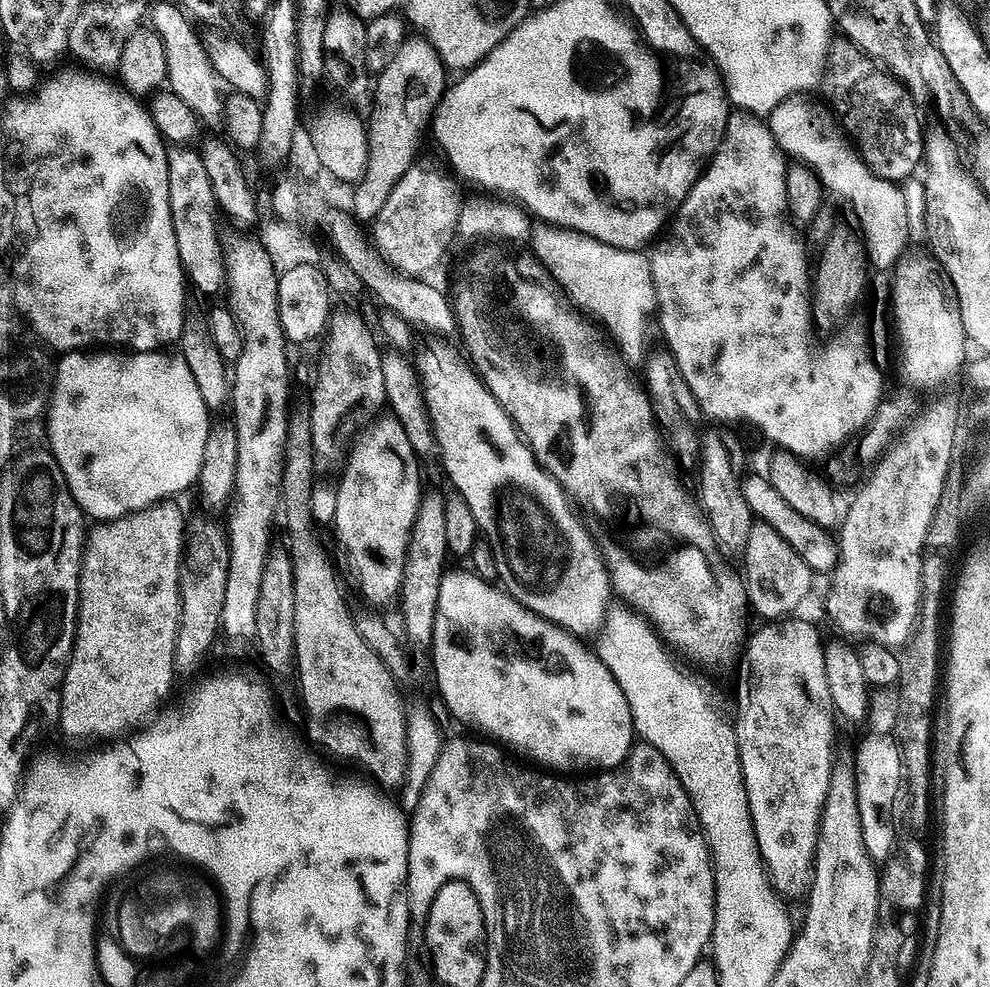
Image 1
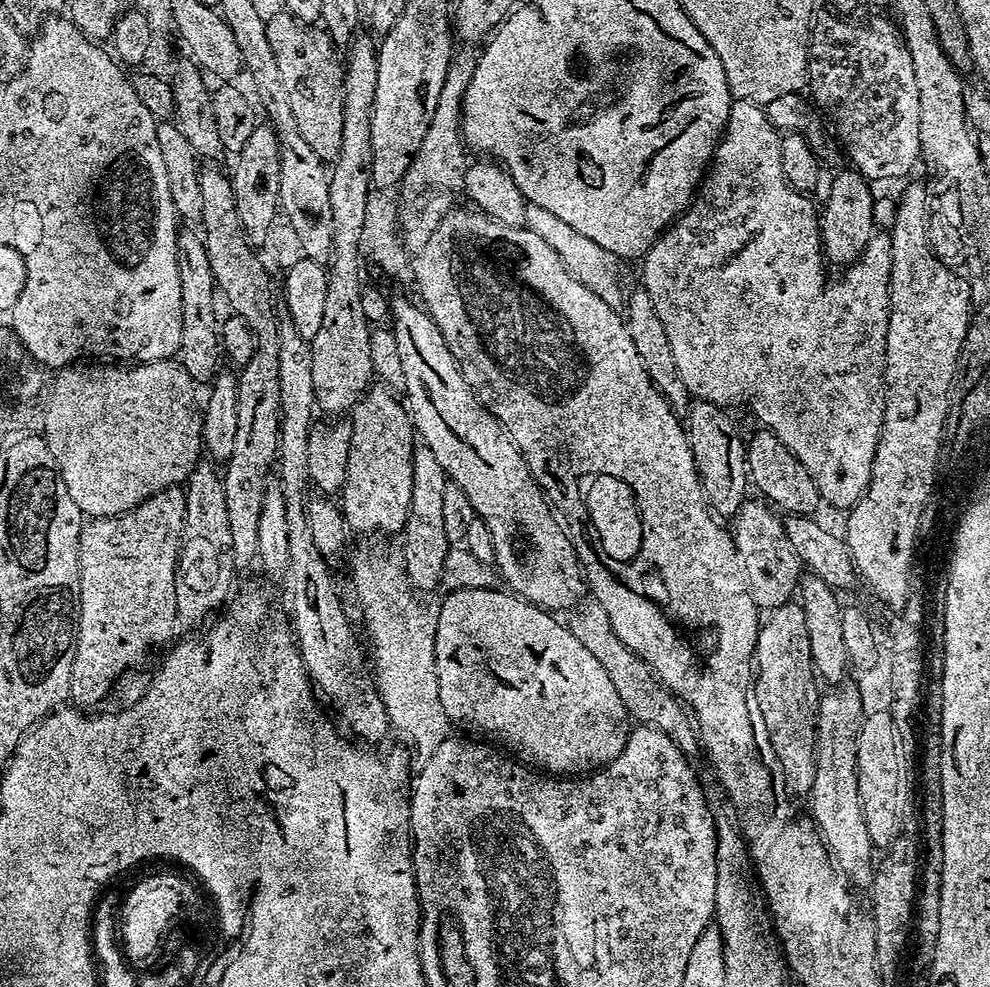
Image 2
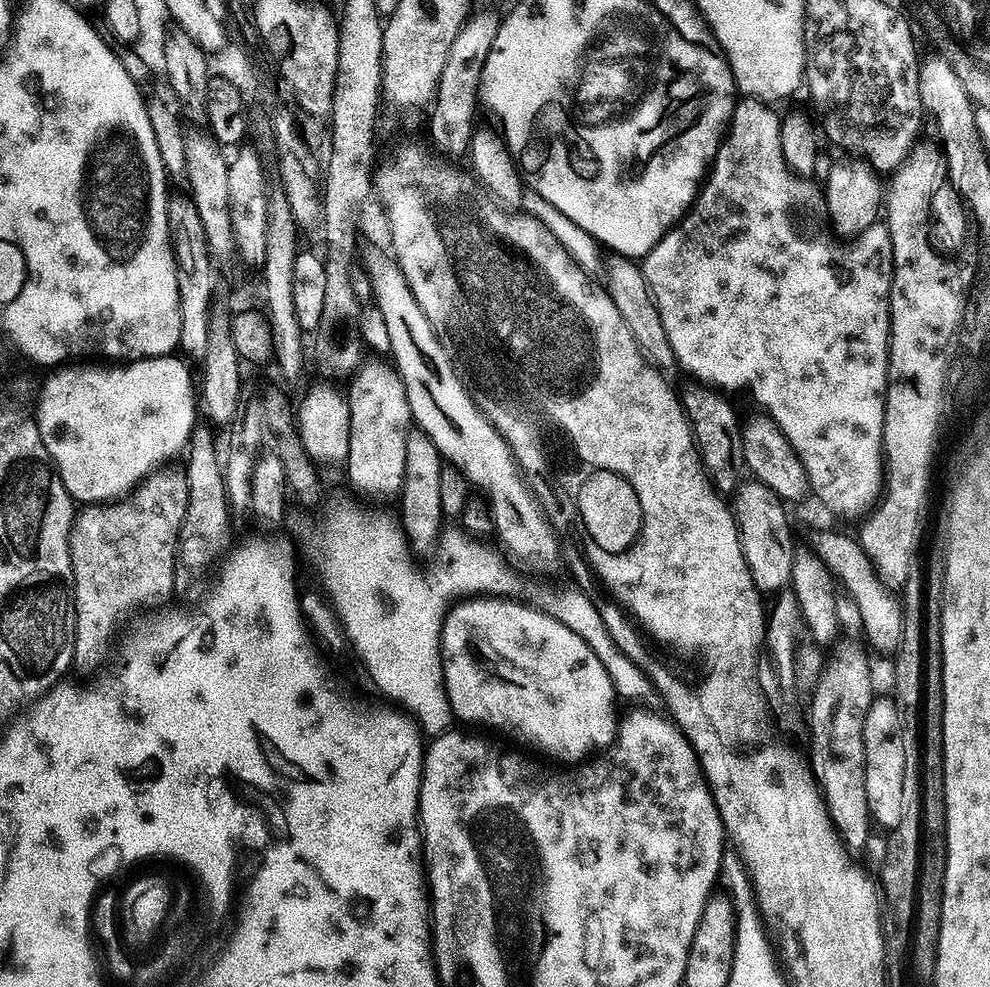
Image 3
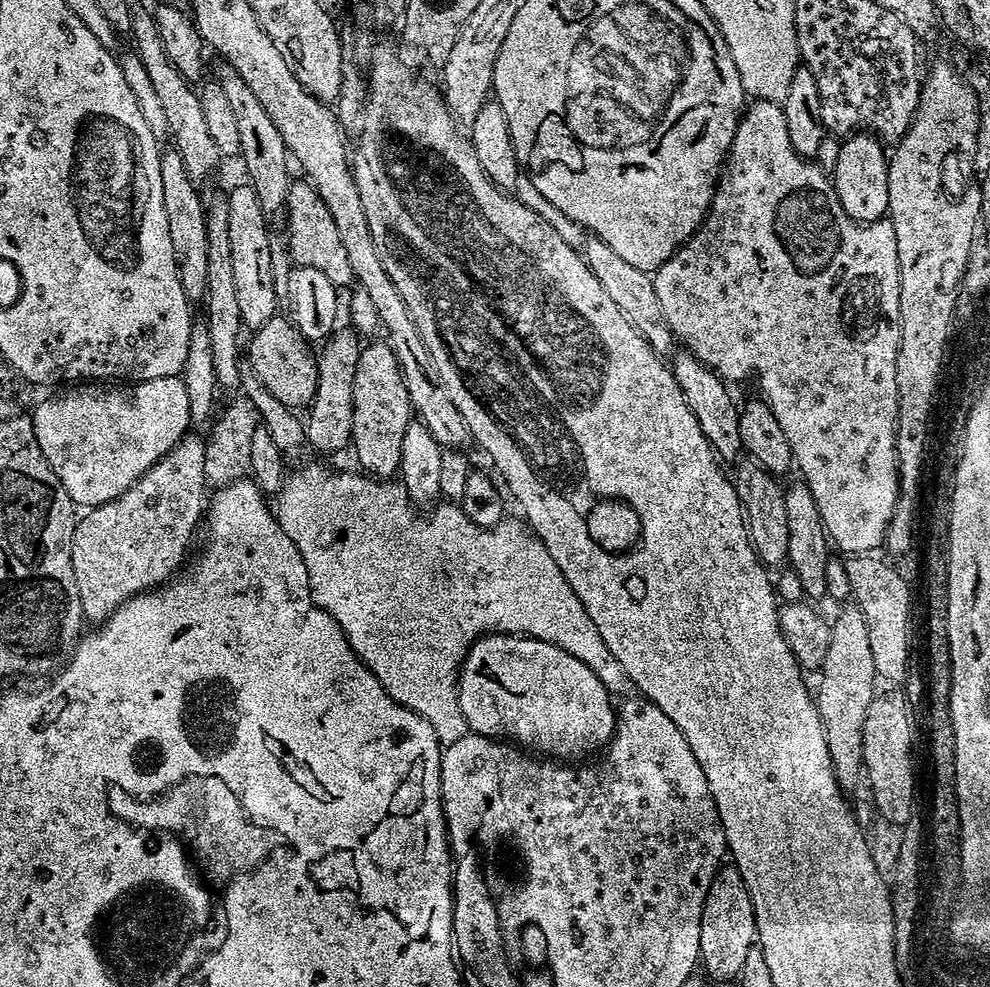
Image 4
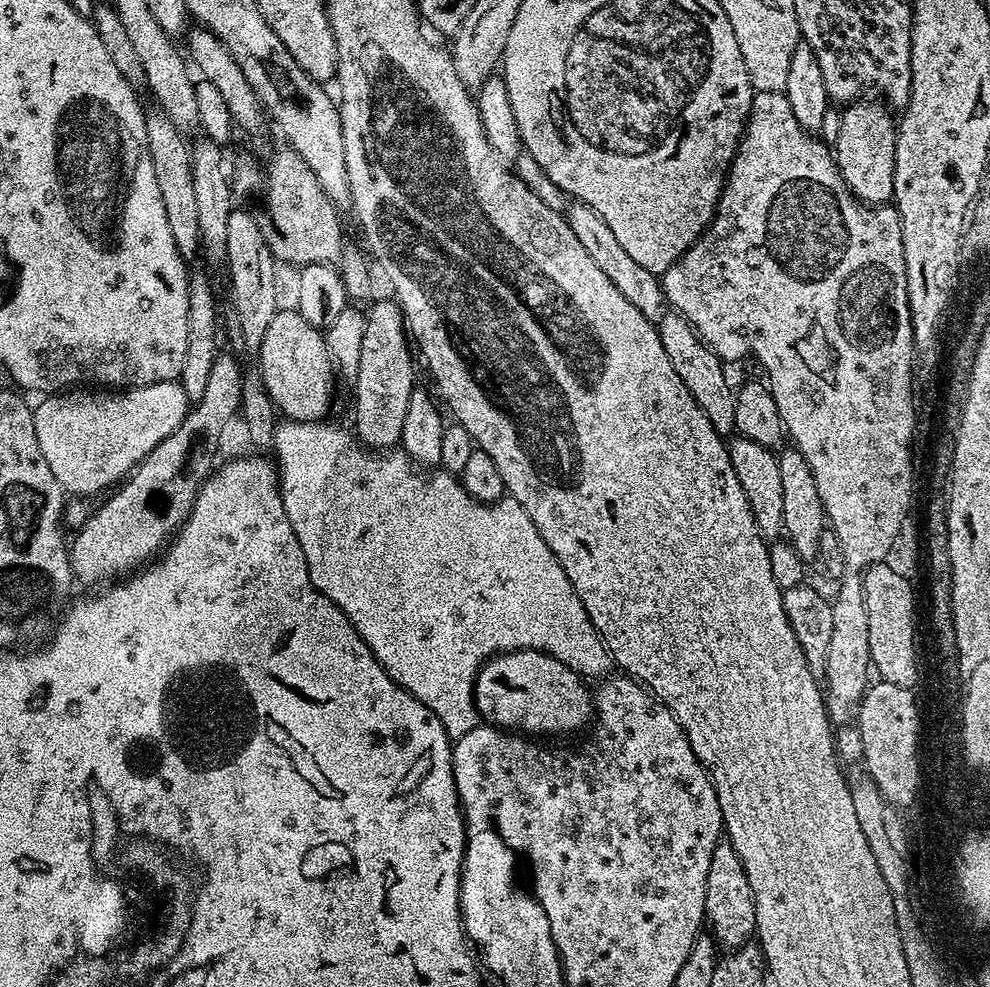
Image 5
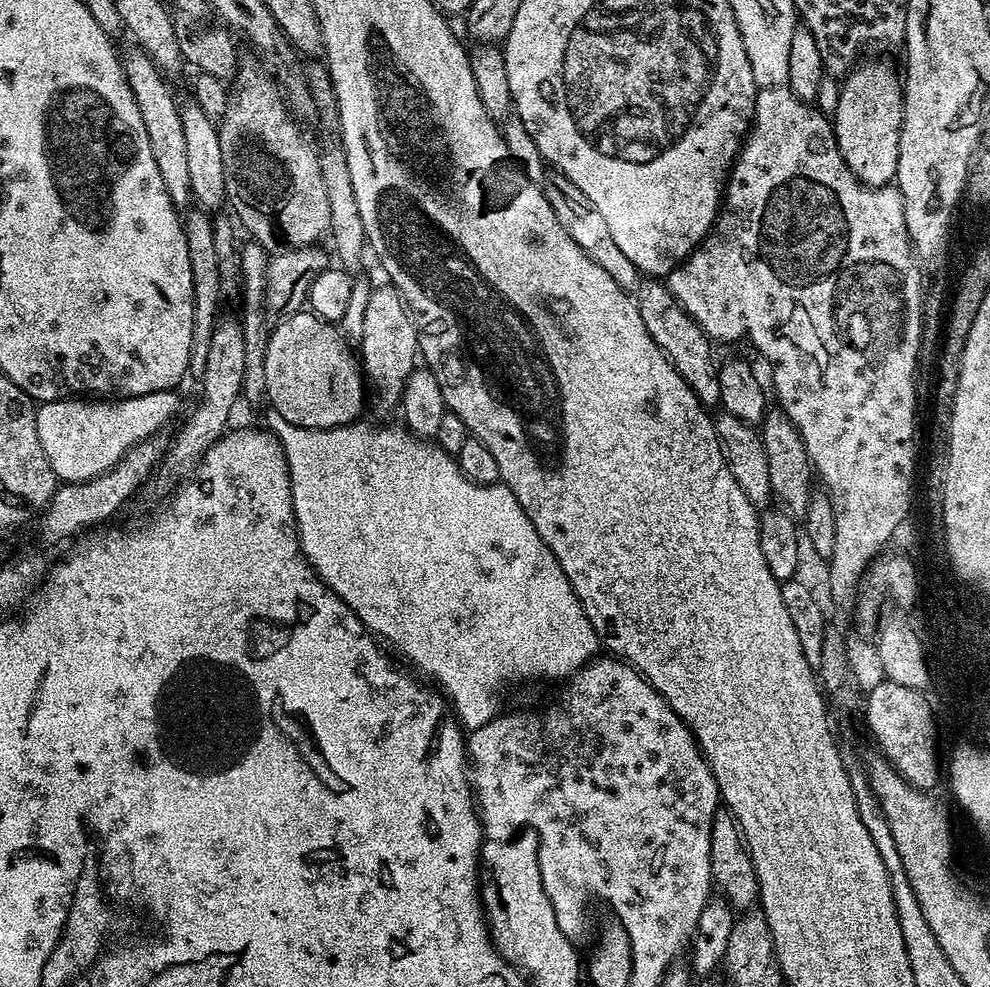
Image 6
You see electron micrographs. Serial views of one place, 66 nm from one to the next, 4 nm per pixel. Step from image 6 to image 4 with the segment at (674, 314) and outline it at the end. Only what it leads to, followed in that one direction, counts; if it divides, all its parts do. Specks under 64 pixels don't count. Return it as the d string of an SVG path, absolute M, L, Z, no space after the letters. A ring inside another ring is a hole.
M687 350L673 351L670 356L670 367L678 386L682 386L686 406L690 406L694 418L698 418L698 426L702 426L702 434L706 434L717 457L724 462L732 459L735 461L742 452L738 434L740 408L732 401L732 396L724 385L727 384L725 377L719 376L714 369L703 364L693 352Z

